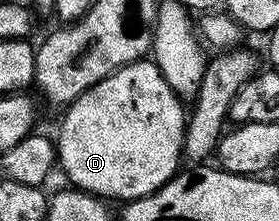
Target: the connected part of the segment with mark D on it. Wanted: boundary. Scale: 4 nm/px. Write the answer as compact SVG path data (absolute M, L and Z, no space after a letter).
M141 60L128 63L119 70L112 72L107 78L100 80L95 86L88 88L74 102L65 107L66 115L62 118L62 127L58 130L58 138L56 137L56 162L68 177L71 178L73 185L79 190L85 190L87 194L93 194L103 200L111 200L110 198L122 198L121 200L129 200L132 198L143 198L151 194L153 190L158 190L167 180L173 178L179 169L178 157L181 159L184 154L184 131L188 121L187 115L182 115L183 103L177 94L174 93L161 74L160 68L153 60Z

